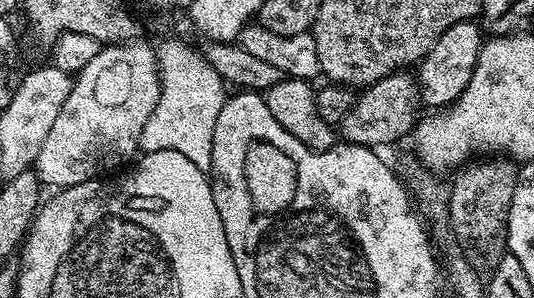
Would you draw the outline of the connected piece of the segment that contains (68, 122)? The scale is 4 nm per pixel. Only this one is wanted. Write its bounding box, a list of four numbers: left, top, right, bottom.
[34,39,160,189]

